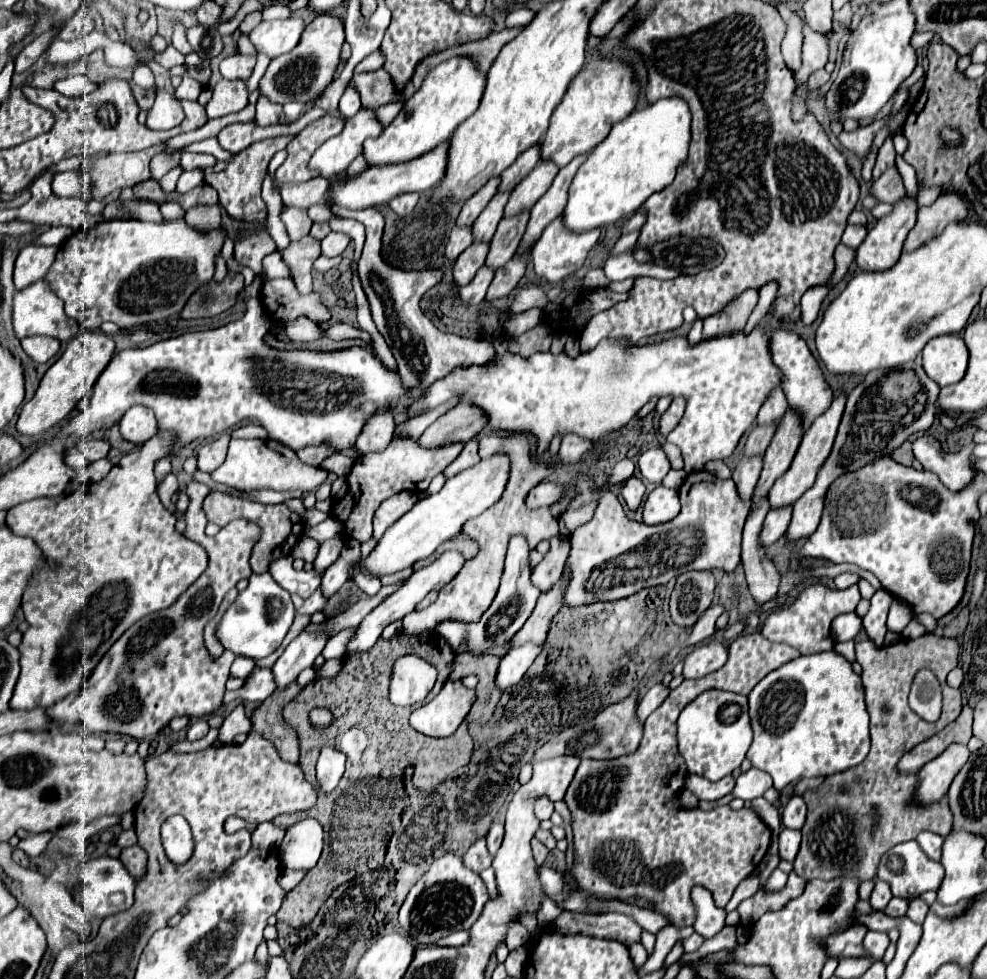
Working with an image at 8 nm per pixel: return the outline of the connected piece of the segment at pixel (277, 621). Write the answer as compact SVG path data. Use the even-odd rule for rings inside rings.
M252 573L250 585L228 607L222 623L216 629L216 635L224 645L224 649L230 649L236 655L264 659L282 645L286 633L292 627L294 617L296 617L296 609L292 605L290 593L284 591L270 577L270 573ZM276 601L280 601L280 605L276 605Z

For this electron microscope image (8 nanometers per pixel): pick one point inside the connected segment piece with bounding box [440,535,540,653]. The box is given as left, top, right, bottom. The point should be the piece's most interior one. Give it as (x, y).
(516, 598)

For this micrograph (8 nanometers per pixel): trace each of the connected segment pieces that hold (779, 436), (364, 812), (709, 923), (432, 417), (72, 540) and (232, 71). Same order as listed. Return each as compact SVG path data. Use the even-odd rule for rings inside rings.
M790 409L786 411L782 425L778 427L772 443L766 449L764 455L764 467L758 479L758 485L754 489L754 497L752 497L752 505L756 505L762 497L768 495L770 487L774 485L774 481L784 475L796 455L796 449L802 441L802 425L798 425L798 415L790 413Z
M400 633L388 641L380 637L378 643L364 653L348 655L336 679L314 679L298 693L296 699L292 699L284 707L286 723L298 733L300 767L304 769L306 779L310 783L314 783L314 765L322 747L336 747L348 757L346 773L340 785L330 795L318 791L318 801L314 809L291 815L278 815L272 820L276 826L287 829L306 817L316 817L326 831L326 845L318 865L310 869L292 891L288 891L286 901L282 901L282 907L276 913L278 921L284 921L294 929L308 925L316 917L322 903L334 891L336 879L356 879L384 865L388 841L396 825L400 823L404 809L410 805L410 797L404 789L404 773L408 767L416 773L416 789L430 793L440 783L444 783L450 773L470 761L472 739L468 735L466 723L462 723L462 727L450 739L426 737L412 729L408 723L408 717L414 707L402 709L394 707L388 701L390 667L396 657L406 653L416 653L428 663L436 665L438 675L432 691L426 698L429 702L438 695L452 671L454 649L436 633L422 637L408 637ZM314 707L326 707L332 711L334 721L326 731L314 731L314 727L310 725L308 713Z
M704 887L692 889L692 901L696 907L696 921L694 921L696 933L700 933L704 937L714 937L724 927L726 911L718 909L718 905L714 905L712 893L706 891Z
M446 405L444 407L438 407L434 411L424 413L424 417L416 417L416 419L408 419L404 423L398 423L394 435L396 437L406 437L406 439L418 439L428 425L432 425L440 415L444 415L444 411L448 411Z
M162 433L160 437L152 437L150 441L138 445L138 449L122 455L122 459L112 467L112 471L98 483L84 483L81 484L79 489L73 490L73 484L69 488L70 490L58 497L38 497L38 499L32 499L32 501L24 501L16 507L12 507L8 511L8 517L6 517L6 523L8 527L12 529L12 533L16 535L24 535L24 537L30 537L38 543L38 547L44 551L44 555L56 563L58 569L42 569L34 575L34 579L30 581L30 587L26 589L24 597L22 597L22 611L26 615L26 621L28 621L28 631L24 633L24 639L20 643L20 679L16 683L16 689L14 689L14 695L10 699L10 709L34 709L38 705L42 707L48 707L48 705L54 705L58 701L62 701L66 695L78 691L82 687L82 681L86 677L90 677L90 673L94 671L94 667L98 665L98 661L106 655L106 651L114 645L114 641L128 629L132 627L138 619L150 615L150 613L156 613L160 609L166 609L170 607L198 577L200 573L206 569L208 565L208 557L206 557L206 551L202 549L202 545L190 541L188 537L184 537L182 533L176 533L176 517L162 505L158 493L156 493L156 485L154 485L154 461L164 457L168 453L168 445L170 445L172 437L170 433Z
M236 53L232 57L226 57L220 63L220 73L224 79L244 79L246 81L254 69L254 63L256 63L256 57Z

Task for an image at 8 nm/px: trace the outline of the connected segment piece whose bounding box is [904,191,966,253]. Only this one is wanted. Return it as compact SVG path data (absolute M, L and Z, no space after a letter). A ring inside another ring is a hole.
M956 193L940 195L930 207L918 209L918 219L914 229L908 233L904 243L904 253L916 251L926 241L938 237L946 225L962 221L966 217L966 203Z

